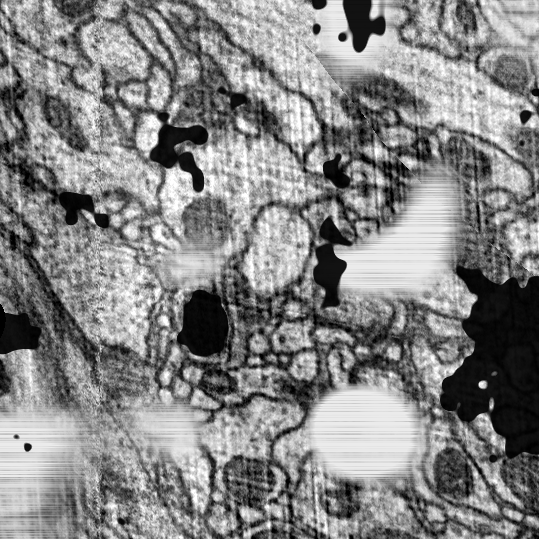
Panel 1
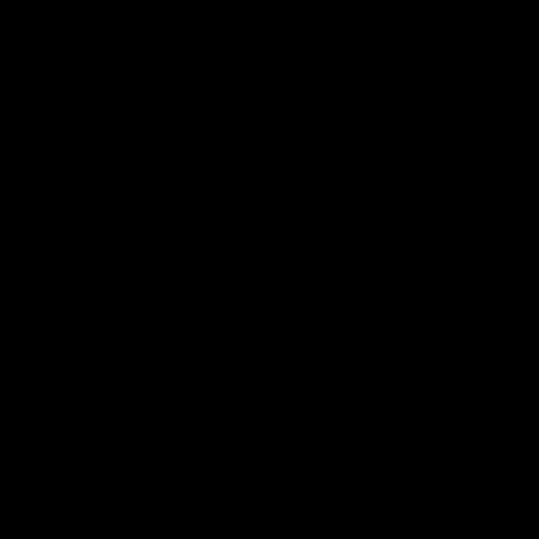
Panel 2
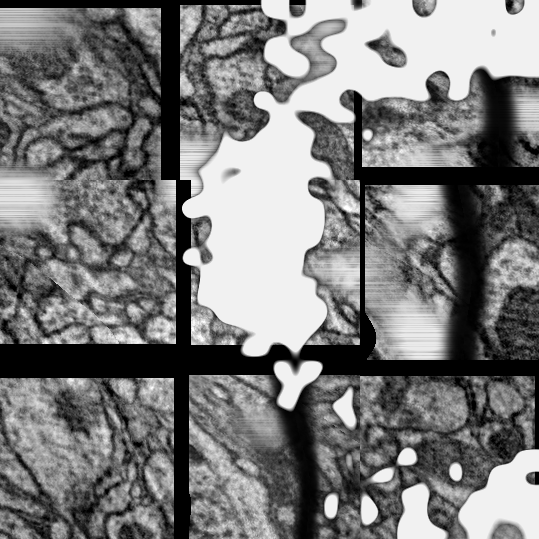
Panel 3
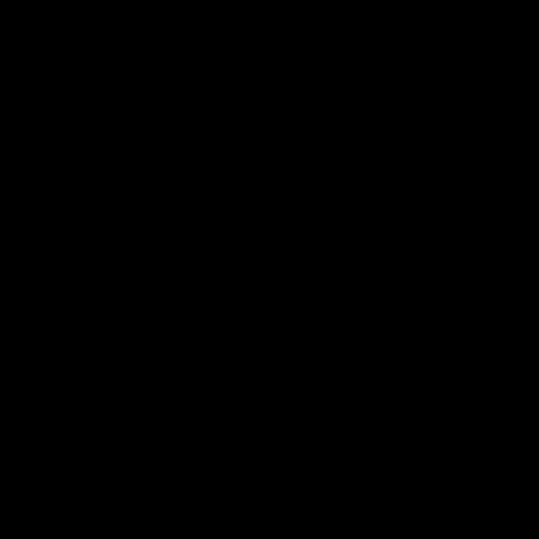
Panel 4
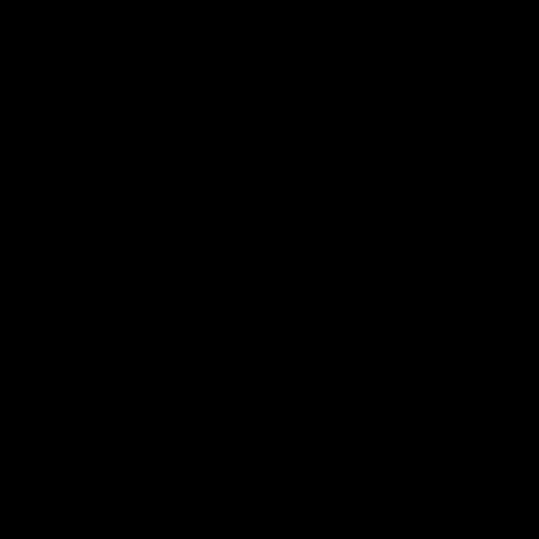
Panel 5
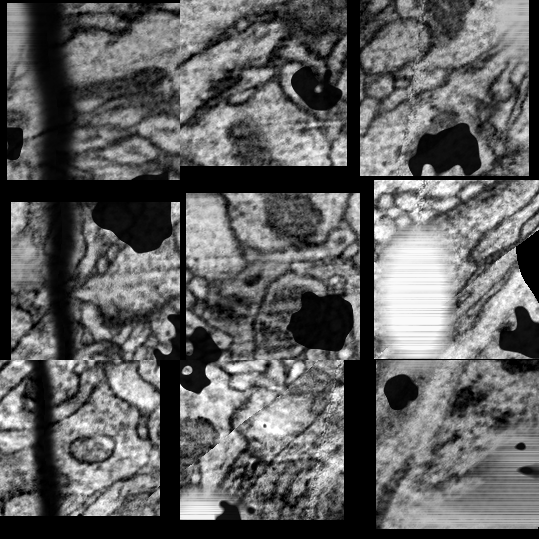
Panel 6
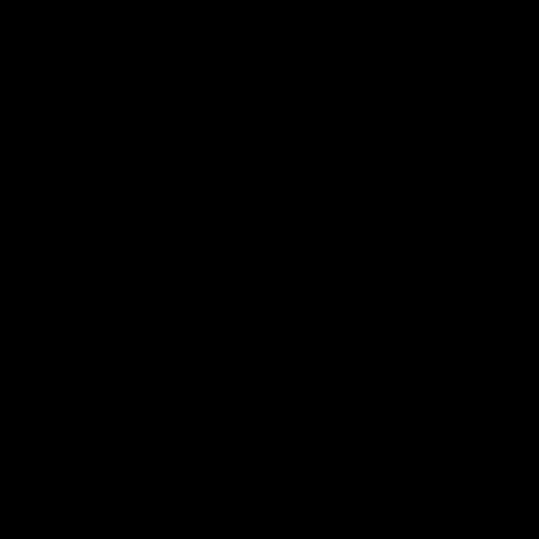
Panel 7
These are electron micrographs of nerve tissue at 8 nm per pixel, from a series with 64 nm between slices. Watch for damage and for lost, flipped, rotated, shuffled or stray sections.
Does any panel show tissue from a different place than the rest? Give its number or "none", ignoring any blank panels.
none

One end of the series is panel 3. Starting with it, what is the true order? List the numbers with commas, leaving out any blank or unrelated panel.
3, 6, 1

